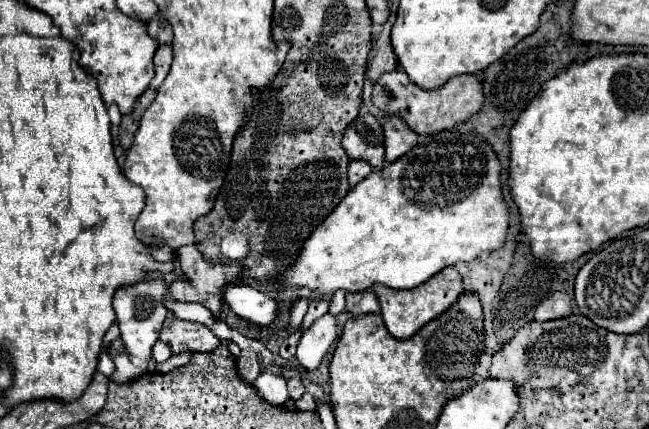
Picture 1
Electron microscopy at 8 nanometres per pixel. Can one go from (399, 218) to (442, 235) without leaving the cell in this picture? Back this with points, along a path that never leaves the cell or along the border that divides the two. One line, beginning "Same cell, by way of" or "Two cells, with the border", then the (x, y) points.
Same cell, by way of (437, 237)

